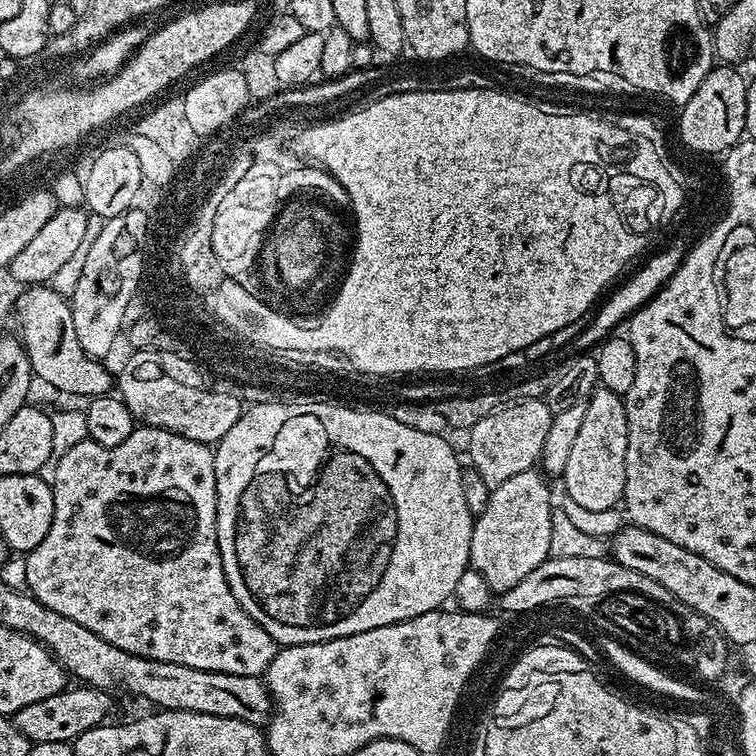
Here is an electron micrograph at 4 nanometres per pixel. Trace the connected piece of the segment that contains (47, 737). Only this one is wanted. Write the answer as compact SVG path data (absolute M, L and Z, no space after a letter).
M91 686L76 687L80 688L69 687L58 694L50 694L50 698L30 702L30 706L22 706L22 710L16 712L14 723L29 742L74 742L79 736L86 734L86 730L98 727L111 717L108 716L112 712L111 691Z

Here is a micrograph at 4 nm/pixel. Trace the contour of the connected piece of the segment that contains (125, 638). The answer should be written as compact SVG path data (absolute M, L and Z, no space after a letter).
M136 426L133 427L130 438L126 438L126 442L121 442L119 446L98 446L98 442L89 439L78 442L58 462L51 486L54 494L54 518L50 522L50 530L46 538L42 538L42 542L38 542L38 546L27 552L22 560L26 564L27 591L38 602L42 602L42 606L58 610L62 618L71 618L78 622L78 626L94 630L98 638L106 638L106 642L130 654L177 663L196 670L220 671L222 674L263 677L267 673L270 662L277 654L278 645L270 638L270 634L266 634L266 630L262 630L258 622L254 622L254 618L250 618L250 614L246 614L241 597L235 596L228 585L228 576L224 573L224 556L220 553L220 536L216 533L216 454L209 445L191 441L190 438L164 428Z

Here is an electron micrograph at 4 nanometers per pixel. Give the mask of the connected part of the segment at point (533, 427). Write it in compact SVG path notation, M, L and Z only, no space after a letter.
M517 399L515 403L509 408L497 407L491 416L482 418L467 433L471 467L475 468L489 489L498 487L514 474L531 469L539 461L542 442L546 442L546 430L550 430L554 414L543 399Z

